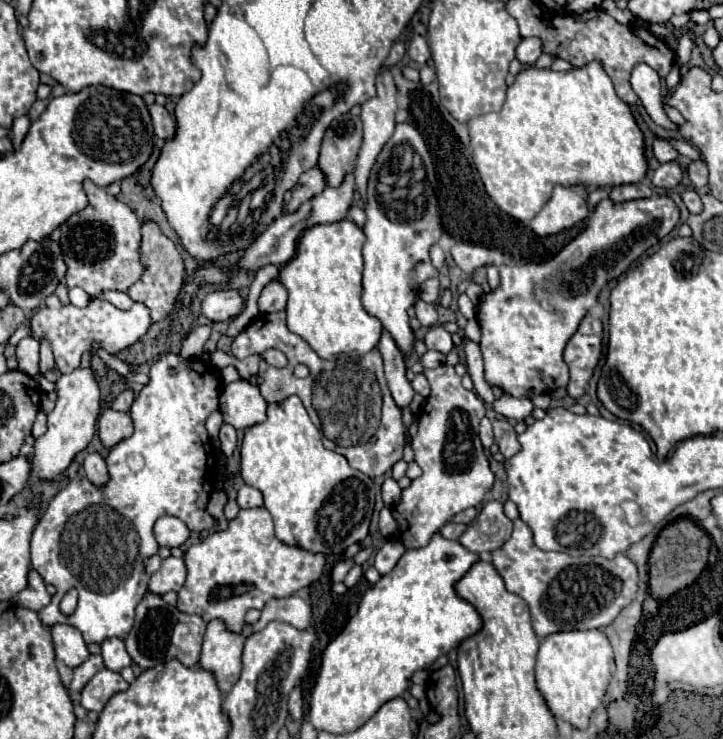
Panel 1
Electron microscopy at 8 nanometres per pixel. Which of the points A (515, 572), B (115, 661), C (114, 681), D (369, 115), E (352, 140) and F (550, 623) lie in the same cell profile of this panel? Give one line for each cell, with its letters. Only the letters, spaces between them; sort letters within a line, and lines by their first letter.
A F
B
C
D
E

